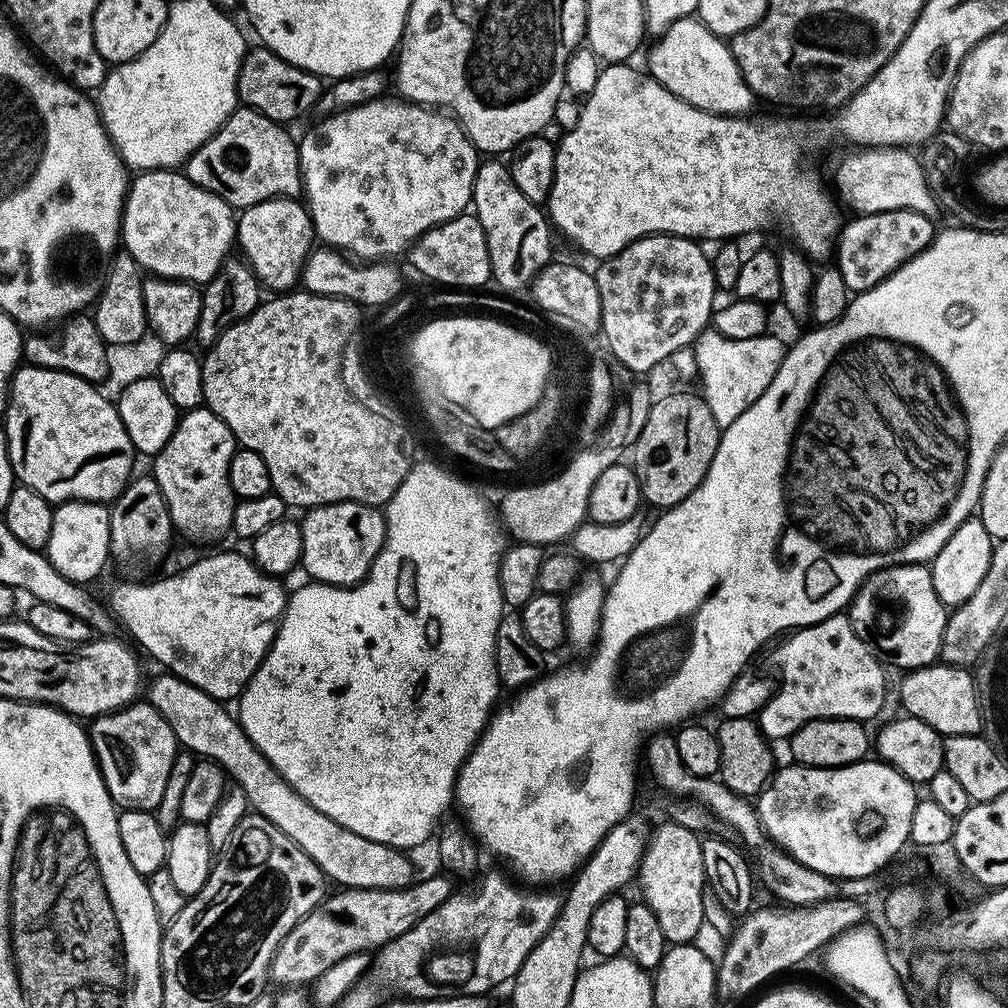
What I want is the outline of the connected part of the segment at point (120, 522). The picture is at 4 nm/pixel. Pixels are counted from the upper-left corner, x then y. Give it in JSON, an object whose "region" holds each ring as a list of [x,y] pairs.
{"region":[[[133,475],[115,500],[110,511],[110,556],[115,560],[160,560],[172,544],[174,529],[166,506],[166,498],[155,475]]]}

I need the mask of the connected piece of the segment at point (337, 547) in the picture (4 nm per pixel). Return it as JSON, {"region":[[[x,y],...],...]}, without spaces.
{"region":[[[338,502],[322,504],[319,508],[309,508],[303,513],[304,520],[300,524],[302,530],[302,568],[309,572],[313,581],[321,584],[338,584],[351,586],[359,584],[368,575],[374,558],[384,545],[385,513],[379,507],[358,502]]]}

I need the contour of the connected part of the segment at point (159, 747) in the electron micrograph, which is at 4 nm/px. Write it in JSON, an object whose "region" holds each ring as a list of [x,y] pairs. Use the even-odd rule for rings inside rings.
{"region":[[[147,702],[129,704],[117,712],[95,717],[90,724],[90,739],[96,751],[96,764],[112,801],[124,810],[156,809],[162,802],[162,790],[166,790],[170,762],[174,762],[178,751],[174,730],[166,718]]]}

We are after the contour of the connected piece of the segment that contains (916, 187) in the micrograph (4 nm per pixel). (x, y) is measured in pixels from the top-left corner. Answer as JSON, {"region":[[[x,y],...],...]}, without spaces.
{"region":[[[860,146],[848,151],[852,152],[846,153],[836,164],[834,192],[843,207],[845,204],[846,207],[853,208],[853,213],[856,214],[878,214],[886,210],[914,210],[923,216],[937,215],[938,197],[932,193],[928,176],[915,151],[904,146],[882,148]]]}

